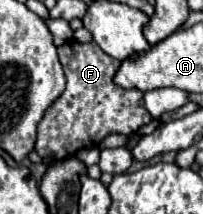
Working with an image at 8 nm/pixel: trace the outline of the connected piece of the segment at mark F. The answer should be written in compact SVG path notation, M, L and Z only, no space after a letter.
M65 42L59 46L59 60L67 76L67 86L39 122L35 150L41 158L53 156L55 160L63 160L75 156L81 148L97 146L111 132L131 134L151 120L143 106L141 90L125 90L113 84L113 74L121 60L107 56L95 42Z

